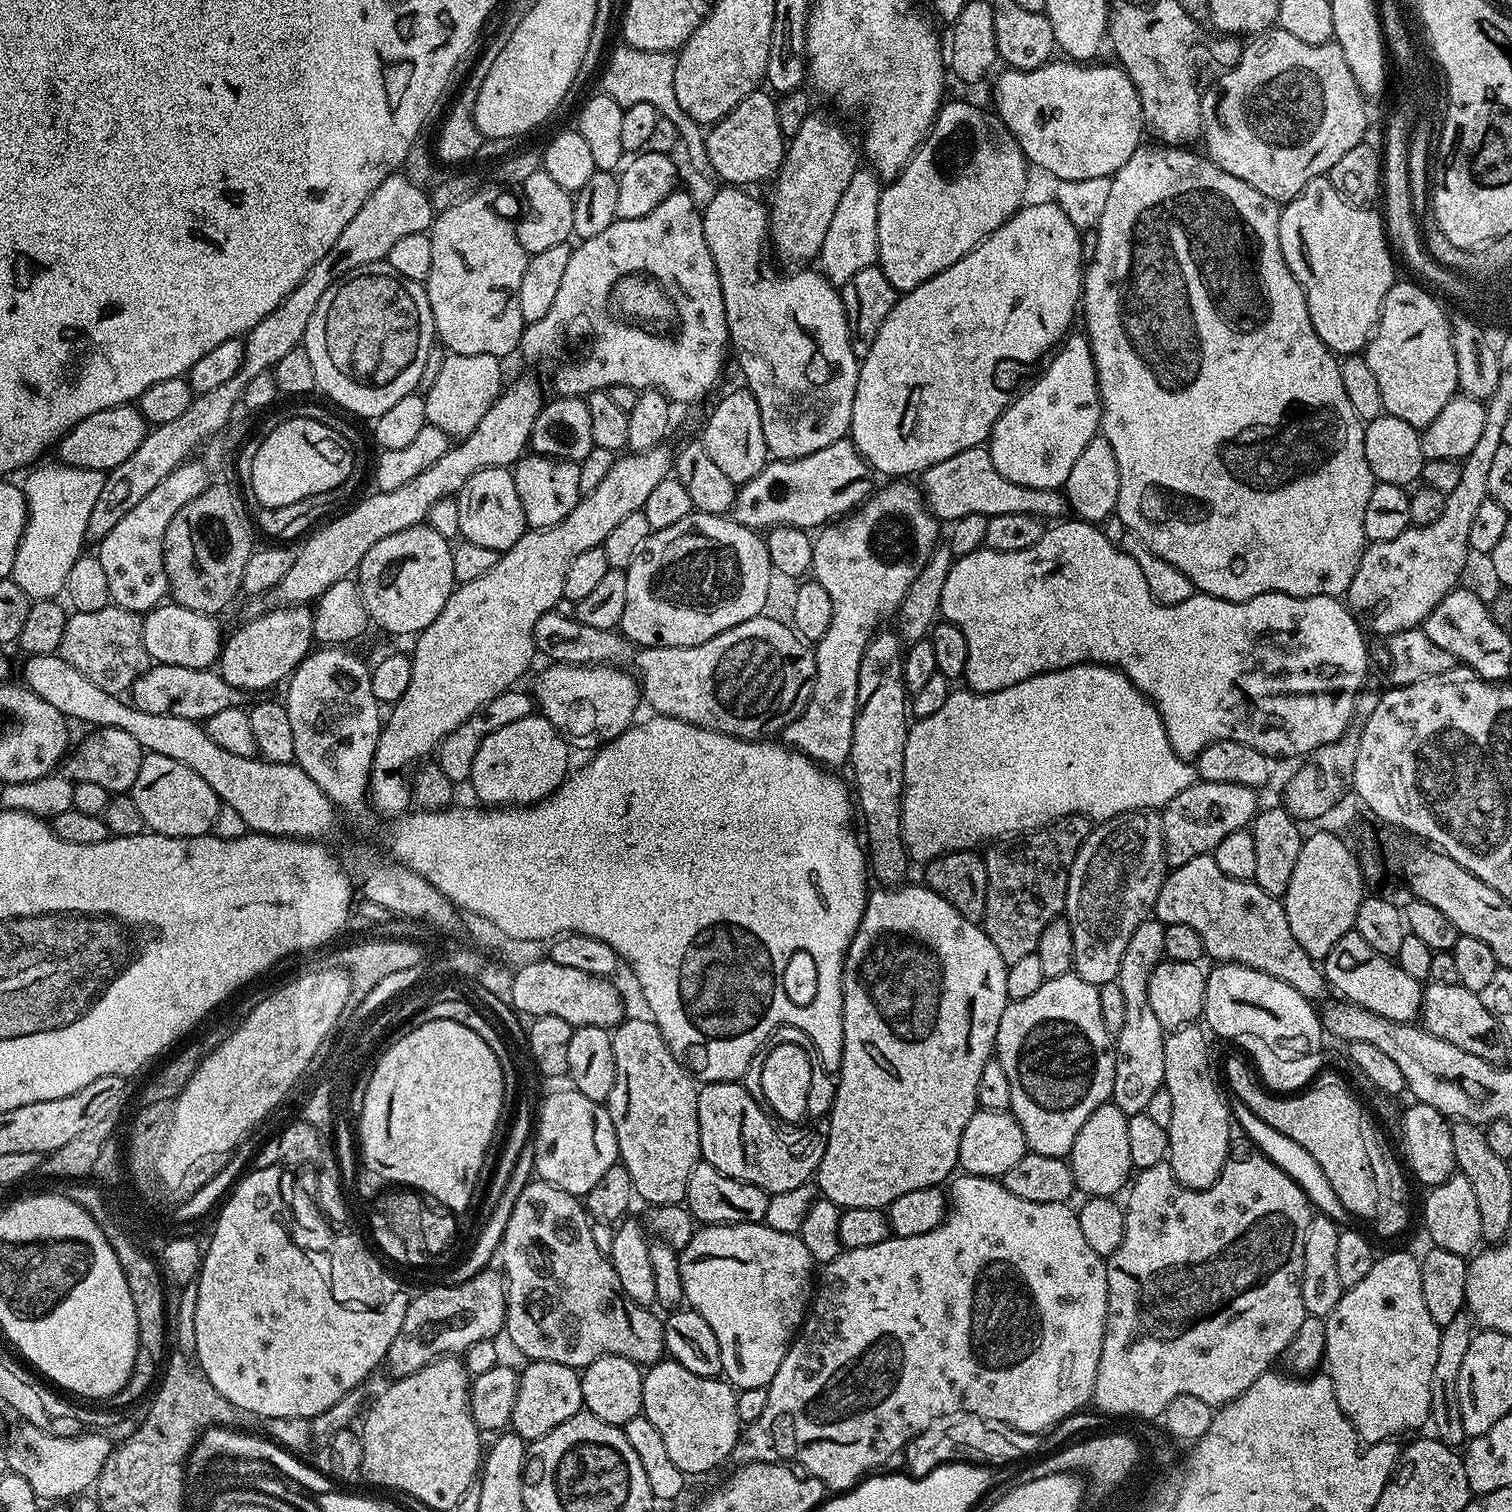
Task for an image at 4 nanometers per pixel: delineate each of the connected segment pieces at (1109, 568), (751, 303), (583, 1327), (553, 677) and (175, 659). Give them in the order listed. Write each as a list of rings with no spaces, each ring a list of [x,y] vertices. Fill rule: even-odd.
[[[1064,518],[1053,523],[1042,534],[1042,538],[1038,538],[1038,542],[1026,550],[995,552],[983,547],[978,552],[953,559],[950,574],[946,574],[946,586],[942,590],[940,616],[945,621],[957,624],[962,634],[966,634],[968,657],[962,680],[972,687],[969,689],[973,693],[994,694],[1003,688],[1017,687],[1023,680],[1031,680],[1043,672],[1062,672],[1075,664],[1107,664],[1109,669],[1124,675],[1124,679],[1129,680],[1132,687],[1156,707],[1157,717],[1164,723],[1164,736],[1170,740],[1173,752],[1177,752],[1181,760],[1189,762],[1195,761],[1203,748],[1219,740],[1242,742],[1269,758],[1303,758],[1318,746],[1326,746],[1326,742],[1334,742],[1349,731],[1352,712],[1354,716],[1362,696],[1360,687],[1368,676],[1368,644],[1364,641],[1365,629],[1361,621],[1343,599],[1311,596],[1304,600],[1301,596],[1271,592],[1236,604],[1233,600],[1223,600],[1217,596],[1193,594],[1186,598],[1186,602],[1159,604],[1150,594],[1150,586],[1146,586],[1146,578],[1138,562],[1134,562],[1134,558],[1130,558],[1130,554],[1126,554],[1119,543],[1111,540],[1102,529],[1089,524],[1087,520]]]
[[[720,186],[720,189],[708,200],[708,205],[703,205],[704,233],[706,234],[706,246],[710,246],[710,258],[714,258],[714,266],[718,270],[718,282],[722,286],[722,302],[726,306],[726,322],[728,323],[728,338],[730,352],[736,355],[736,364],[744,375],[743,383],[749,392],[754,394],[758,402],[758,414],[762,414],[762,434],[766,438],[769,457],[777,460],[801,460],[804,456],[814,454],[814,450],[822,450],[830,446],[830,442],[845,439],[849,435],[852,426],[852,411],[854,410],[854,394],[858,386],[858,374],[860,373],[860,360],[854,354],[850,346],[850,334],[848,333],[848,319],[844,313],[844,303],[840,297],[837,285],[828,281],[824,273],[819,270],[813,272],[788,272],[783,276],[772,268],[764,268],[760,272],[760,251],[764,244],[770,240],[770,212],[760,200],[751,196],[751,191],[740,186]]]
[[[539,1178],[529,1182],[518,1195],[514,1202],[514,1208],[510,1213],[510,1220],[506,1225],[503,1238],[500,1240],[498,1249],[498,1263],[500,1262],[502,1275],[504,1278],[504,1327],[503,1331],[508,1332],[508,1340],[521,1352],[525,1361],[531,1362],[562,1362],[562,1366],[570,1366],[577,1370],[583,1370],[589,1364],[594,1363],[603,1356],[621,1356],[627,1360],[632,1360],[641,1366],[651,1366],[665,1355],[664,1350],[664,1325],[661,1317],[655,1316],[652,1310],[647,1307],[635,1304],[629,1300],[622,1291],[622,1282],[618,1282],[618,1274],[614,1274],[614,1266],[608,1257],[594,1246],[594,1234],[592,1233],[593,1221],[590,1219],[583,1203],[577,1197],[566,1194],[566,1190],[558,1190],[558,1186],[548,1184]]]
[[[549,663],[544,667],[548,668],[536,676],[535,707],[573,749],[599,749],[631,728],[637,719],[636,707],[641,707],[642,693],[631,671],[610,664]]]
[[[161,602],[143,617],[142,642],[146,642],[149,657],[157,664],[212,668],[220,659],[222,635],[215,615],[190,610],[175,602]]]

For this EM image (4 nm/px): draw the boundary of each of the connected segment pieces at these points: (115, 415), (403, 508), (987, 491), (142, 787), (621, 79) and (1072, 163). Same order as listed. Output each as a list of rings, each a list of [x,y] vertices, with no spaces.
[[[132,404],[98,410],[98,414],[82,418],[82,422],[78,422],[62,437],[58,445],[59,463],[107,474],[113,468],[122,466],[122,462],[126,462],[126,458],[130,458],[130,454],[142,446],[142,438],[146,438],[149,430],[150,425],[140,413],[139,407]]]
[[[520,376],[510,384],[501,391],[490,410],[486,410],[482,422],[474,426],[472,433],[453,443],[448,452],[442,454],[438,462],[434,462],[434,466],[422,470],[418,478],[410,478],[410,482],[398,486],[398,490],[373,491],[373,496],[358,501],[349,512],[322,525],[301,546],[300,552],[298,548],[293,555],[290,570],[286,570],[286,578],[282,578],[282,582],[267,592],[267,603],[287,606],[315,602],[331,584],[349,579],[359,569],[362,558],[366,558],[374,542],[382,542],[382,538],[390,538],[390,534],[398,534],[398,530],[410,530],[410,526],[425,523],[430,514],[430,506],[442,498],[455,496],[466,478],[470,478],[470,474],[483,468],[511,469],[529,447],[534,418],[538,418],[544,407],[546,395],[532,376]]]
[[[984,446],[962,450],[962,454],[954,454],[954,458],[938,462],[938,466],[930,466],[923,472],[922,480],[924,503],[940,522],[966,518],[966,514],[982,514],[986,517],[998,514],[1030,514],[1039,516],[1045,522],[1056,522],[1069,511],[1063,491],[1027,488],[1018,486],[1018,482],[1010,482],[1010,478],[1002,478],[1002,474],[994,470],[990,454]]]
[[[153,752],[145,755],[130,795],[134,806],[138,806],[138,814],[142,814],[147,831],[174,838],[209,835],[222,807],[214,790],[210,790],[190,766]]]
[[[627,46],[619,47],[613,50],[612,57],[610,57],[610,52],[603,65],[603,95],[614,98],[614,102],[618,102],[618,106],[623,108],[638,106],[638,102],[650,102],[657,110],[662,110],[663,119],[674,122],[680,135],[680,144],[682,145],[685,140],[688,140],[682,148],[692,148],[692,156],[696,156],[696,160],[700,160],[700,156],[704,156],[706,152],[706,142],[700,144],[700,139],[705,137],[706,132],[701,125],[690,119],[686,110],[682,110],[682,106],[678,106],[678,98],[674,95],[676,56],[671,52],[647,52]]]
[[[1056,58],[1034,70],[1008,68],[997,78],[996,89],[991,89],[991,99],[994,102],[996,99],[994,111],[1011,130],[1012,137],[1024,152],[1024,159],[1032,166],[1041,164],[1056,180],[1113,177],[1130,154],[1141,147],[1140,132],[1142,136],[1145,126],[1134,82],[1119,66],[1095,64],[1089,72],[1084,72],[1083,63]]]

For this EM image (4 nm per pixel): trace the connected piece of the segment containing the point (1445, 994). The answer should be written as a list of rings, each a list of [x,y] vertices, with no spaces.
[[[1429,983],[1424,988],[1419,1019],[1430,1034],[1442,1038],[1442,1042],[1450,1042],[1450,1046],[1458,1046],[1458,1050],[1466,1050],[1466,1054],[1478,1054],[1478,1058],[1488,1060],[1491,1064],[1500,1064],[1506,1055],[1504,1037],[1500,1035],[1494,1018],[1490,1018],[1490,1010],[1482,1006],[1480,993],[1466,990],[1466,986]]]

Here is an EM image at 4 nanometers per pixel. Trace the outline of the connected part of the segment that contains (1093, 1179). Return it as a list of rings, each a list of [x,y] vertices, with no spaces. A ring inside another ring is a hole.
[[[1109,1102],[1098,1106],[1098,1110],[1094,1110],[1090,1118],[1086,1118],[1082,1130],[1078,1130],[1078,1138],[1074,1138],[1074,1146],[1070,1153],[1070,1163],[1076,1187],[1081,1193],[1084,1191],[1085,1197],[1115,1197],[1116,1192],[1125,1191],[1134,1172],[1126,1135],[1127,1121],[1128,1117],[1124,1115],[1124,1112],[1118,1110],[1116,1104]]]

